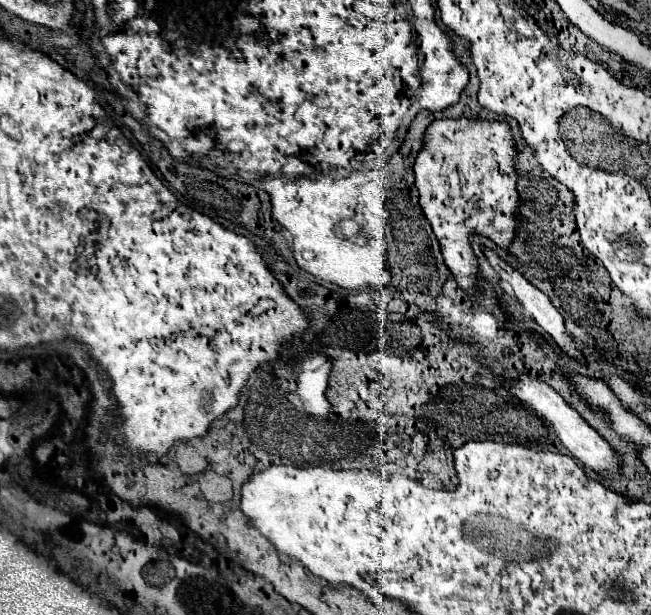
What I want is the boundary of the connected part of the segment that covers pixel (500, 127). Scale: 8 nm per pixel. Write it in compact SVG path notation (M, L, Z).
M458 118L458 120L434 120L428 126L428 142L422 148L422 152L416 158L414 172L416 172L416 188L418 188L418 202L422 206L434 236L440 242L442 258L446 268L456 278L458 286L470 294L478 296L482 290L476 284L476 278L480 274L478 270L478 258L474 250L470 248L470 236L474 232L490 238L500 246L504 252L508 252L510 242L520 232L520 202L518 202L518 190L516 190L516 142L512 138L512 130L508 122L488 122L482 118Z

